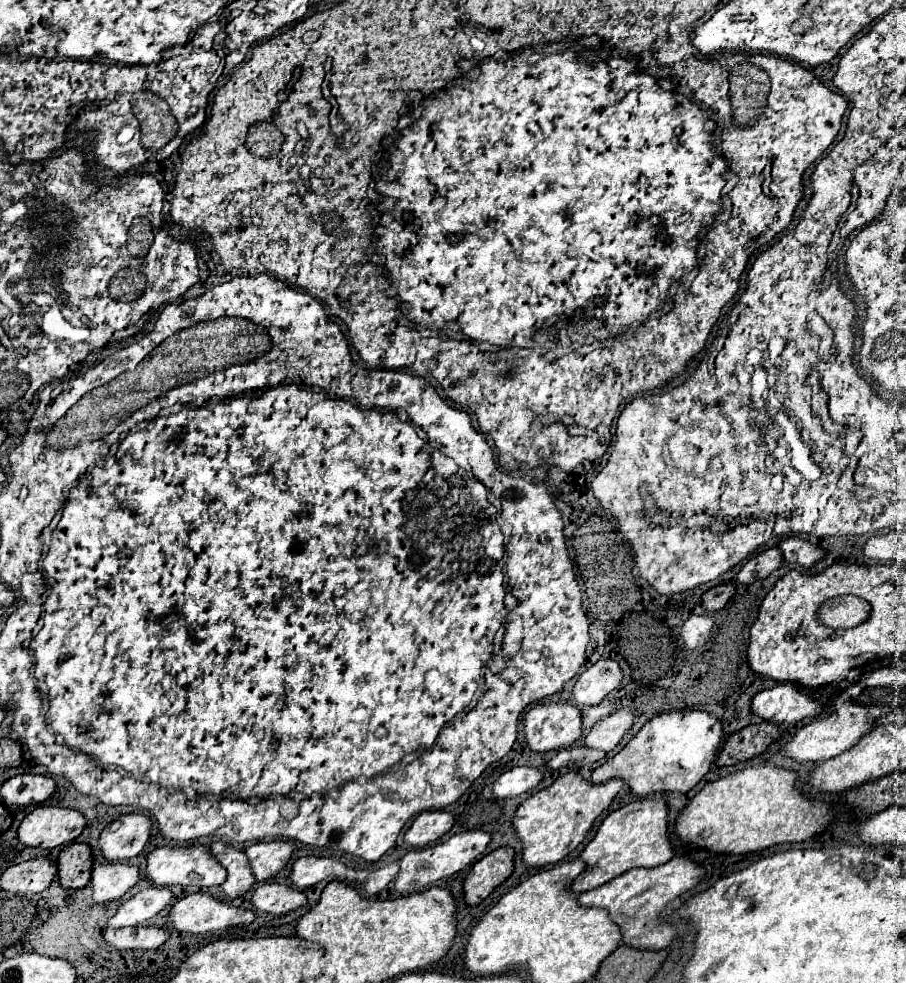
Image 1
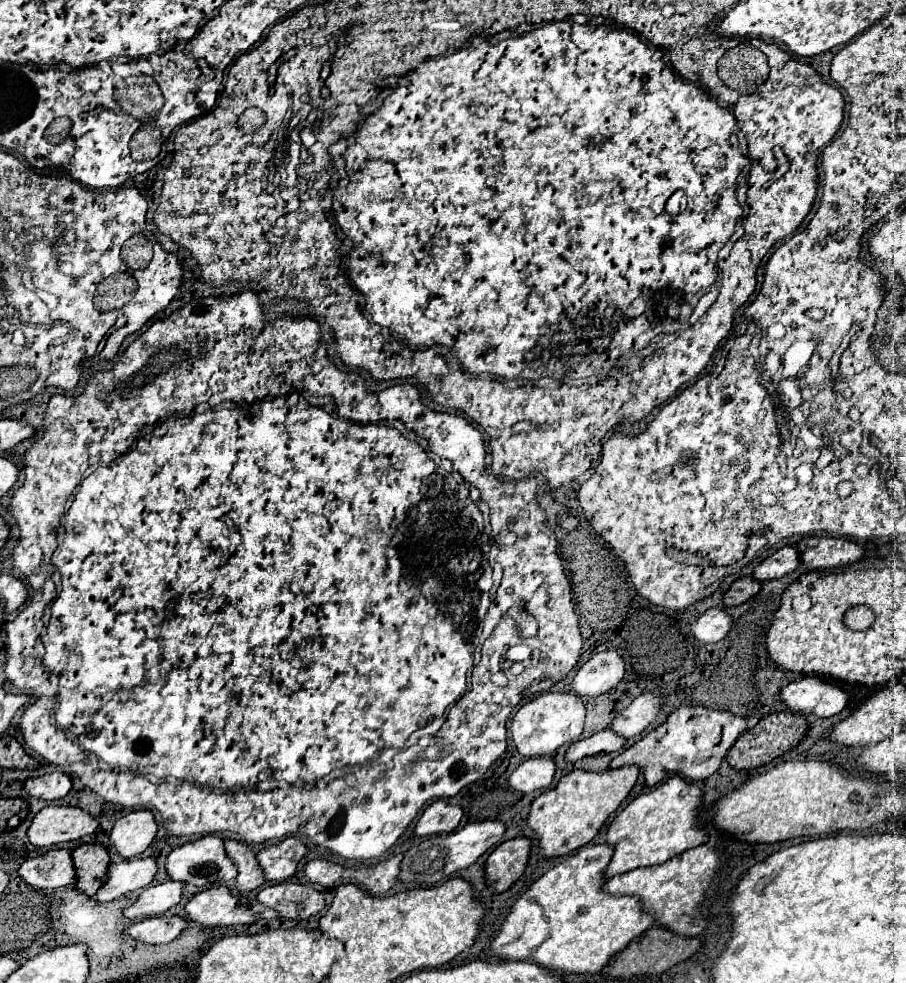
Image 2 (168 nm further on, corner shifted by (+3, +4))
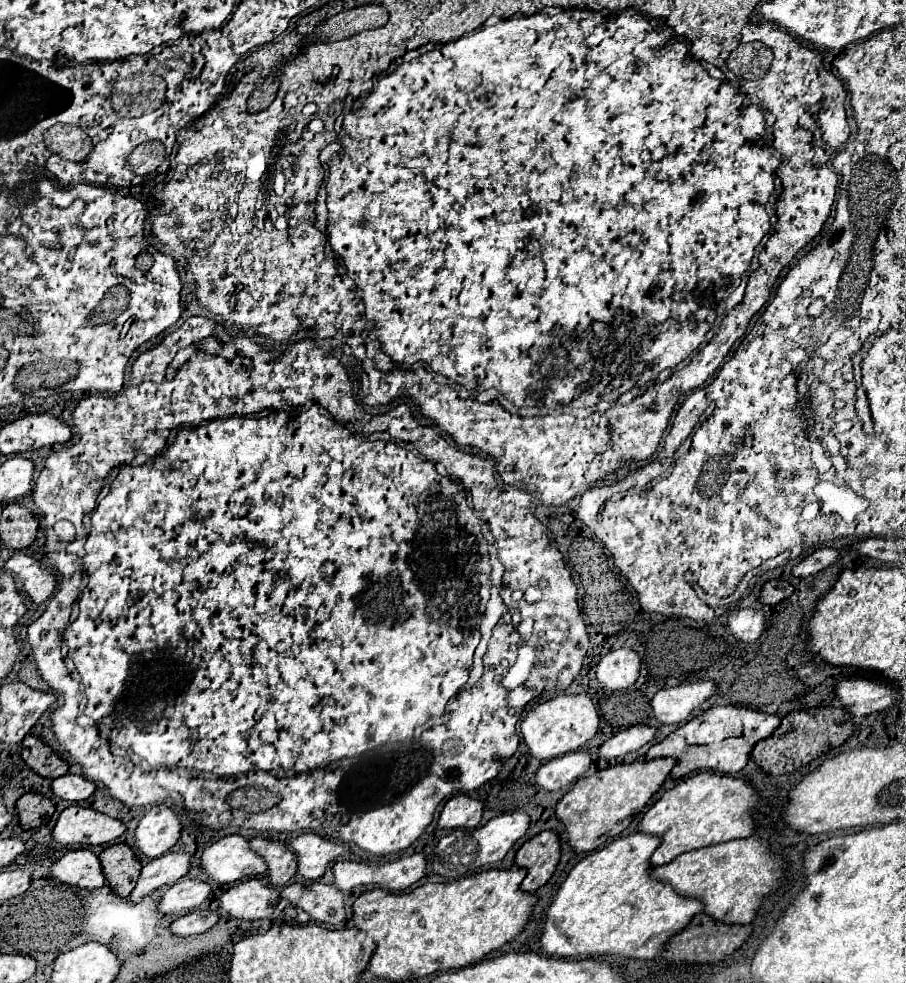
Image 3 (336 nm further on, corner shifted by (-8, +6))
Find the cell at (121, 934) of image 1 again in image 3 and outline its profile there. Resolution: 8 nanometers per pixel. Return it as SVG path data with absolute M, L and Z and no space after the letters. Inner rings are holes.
M196 908L170 924L170 932L174 936L192 936L210 930L218 922L218 914L210 908Z

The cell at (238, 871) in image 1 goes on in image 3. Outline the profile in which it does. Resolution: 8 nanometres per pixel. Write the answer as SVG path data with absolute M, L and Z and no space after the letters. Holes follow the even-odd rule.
M258 836L250 840L250 848L266 862L268 884L284 886L296 874L296 858L286 844Z

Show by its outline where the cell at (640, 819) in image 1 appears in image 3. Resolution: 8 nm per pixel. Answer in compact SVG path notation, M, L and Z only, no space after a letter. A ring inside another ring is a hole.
M694 772L686 780L678 782L672 790L664 792L642 816L638 830L650 836L660 836L660 846L650 858L652 866L672 862L676 856L698 850L704 846L728 842L732 838L748 838L754 832L752 810L758 804L758 796L748 782L714 772Z

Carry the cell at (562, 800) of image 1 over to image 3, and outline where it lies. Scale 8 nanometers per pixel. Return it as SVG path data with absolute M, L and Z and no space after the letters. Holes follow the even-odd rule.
M656 758L650 762L638 760L632 764L604 768L592 776L580 778L574 788L556 804L556 818L566 828L570 848L574 852L592 852L604 846L608 840L616 838L630 824L630 816L646 806L674 764L676 762L672 758Z

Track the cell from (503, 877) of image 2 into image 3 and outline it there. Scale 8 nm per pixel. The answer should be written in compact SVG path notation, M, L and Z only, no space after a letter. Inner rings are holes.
M552 830L540 832L528 842L524 842L514 856L514 864L528 872L520 890L534 892L540 886L544 886L550 880L558 864L558 858L560 858L560 840L558 834Z

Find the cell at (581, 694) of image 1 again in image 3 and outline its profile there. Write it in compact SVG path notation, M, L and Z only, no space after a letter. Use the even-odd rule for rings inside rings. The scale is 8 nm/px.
M630 648L608 652L596 666L596 680L608 690L630 688L640 674L640 656Z

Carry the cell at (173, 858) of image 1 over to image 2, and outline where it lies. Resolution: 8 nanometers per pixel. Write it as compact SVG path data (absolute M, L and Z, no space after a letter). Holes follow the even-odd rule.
M203 836L195 842L187 842L183 846L179 846L177 850L173 850L167 856L167 874L173 880L185 882L185 884L195 884L201 888L213 888L213 886L221 886L221 884L229 884L231 880L237 878L237 868L231 862L231 858L225 852L223 846L223 838L219 836Z

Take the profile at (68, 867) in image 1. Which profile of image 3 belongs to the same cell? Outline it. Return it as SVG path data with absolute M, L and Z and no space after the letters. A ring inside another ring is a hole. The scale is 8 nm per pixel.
M112 844L100 852L102 872L106 876L106 884L118 894L128 896L132 888L136 886L138 874L142 870L142 864L134 856L132 848L126 844Z

